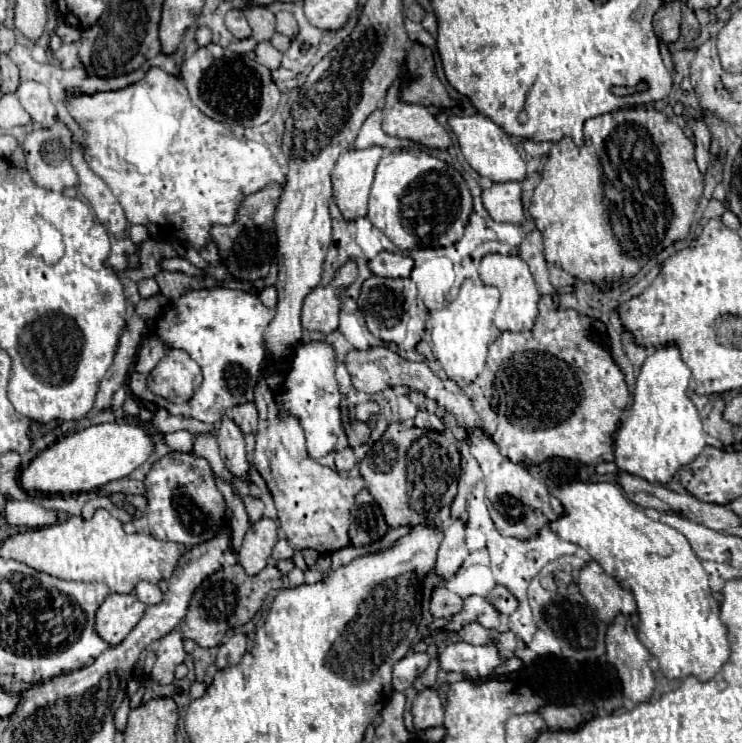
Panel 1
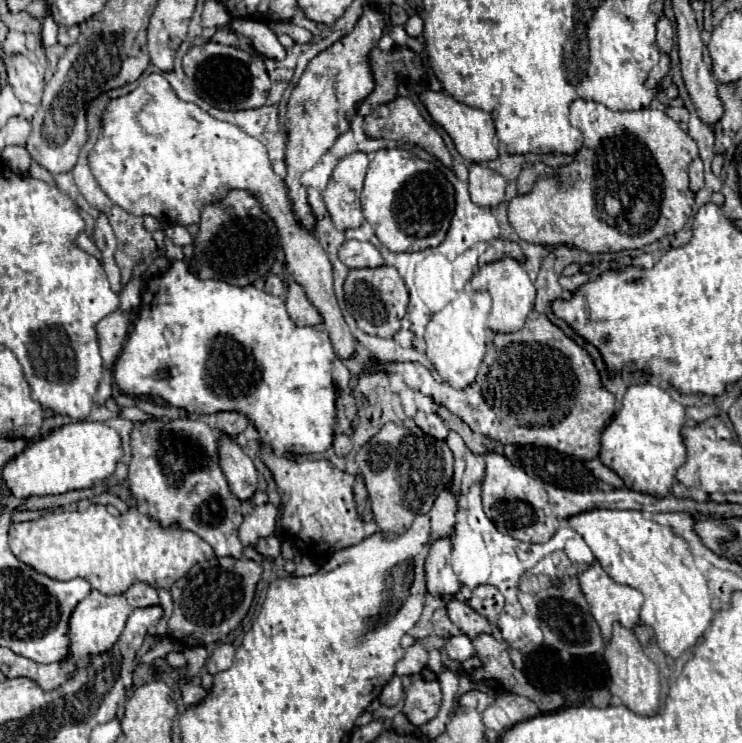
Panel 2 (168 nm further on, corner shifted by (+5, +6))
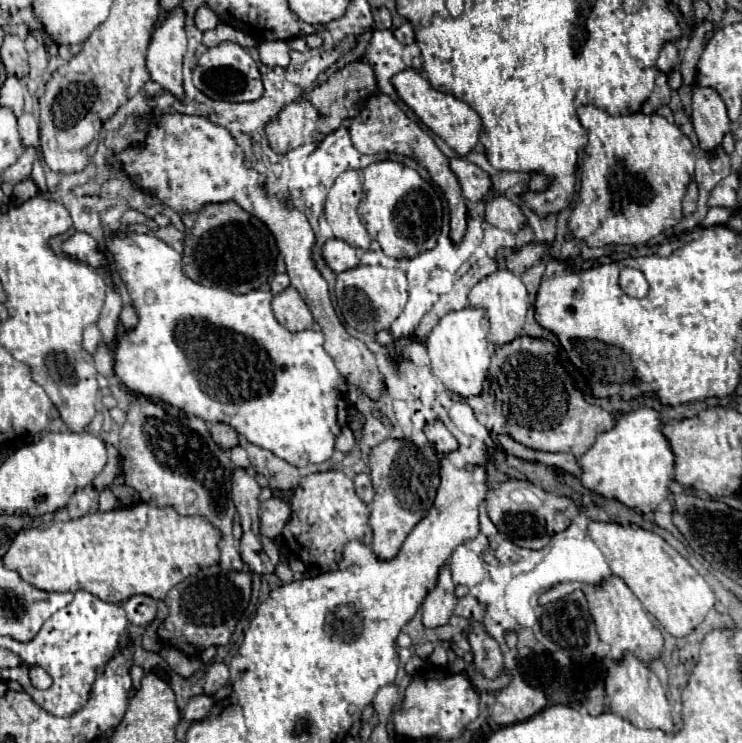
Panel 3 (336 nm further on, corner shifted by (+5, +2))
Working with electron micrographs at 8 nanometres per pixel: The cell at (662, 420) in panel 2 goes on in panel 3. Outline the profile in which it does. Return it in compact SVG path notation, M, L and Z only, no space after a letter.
M640 408L624 414L616 426L602 432L594 446L578 458L580 482L590 492L614 498L638 514L654 512L668 496L668 482L674 476L674 454L660 432L660 414L652 408Z

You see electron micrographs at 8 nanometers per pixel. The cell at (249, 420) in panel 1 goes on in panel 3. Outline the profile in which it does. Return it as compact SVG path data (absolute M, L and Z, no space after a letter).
M212 424L210 426L210 434L212 434L212 440L216 440L216 444L222 448L222 450L230 450L234 446L238 446L238 434L228 426L228 424Z

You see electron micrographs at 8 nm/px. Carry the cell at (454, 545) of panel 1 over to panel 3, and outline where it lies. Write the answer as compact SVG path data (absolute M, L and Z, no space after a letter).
M442 568L436 588L422 602L422 624L426 628L436 628L436 626L448 624L454 604L456 604L454 582L452 582L448 568Z

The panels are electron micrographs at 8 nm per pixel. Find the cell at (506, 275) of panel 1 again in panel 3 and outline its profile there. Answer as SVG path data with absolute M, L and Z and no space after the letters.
M496 270L494 274L482 278L472 288L472 292L468 294L468 306L486 310L488 320L490 320L488 342L494 346L504 346L520 336L520 332L524 328L524 318L526 318L530 300L528 300L528 292L526 292L526 286L520 280L520 276L512 274L510 270Z

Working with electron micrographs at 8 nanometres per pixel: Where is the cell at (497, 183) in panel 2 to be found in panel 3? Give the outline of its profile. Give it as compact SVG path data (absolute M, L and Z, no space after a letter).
M450 158L450 170L456 174L462 196L470 202L478 202L490 194L490 176L476 164L466 162L464 158Z

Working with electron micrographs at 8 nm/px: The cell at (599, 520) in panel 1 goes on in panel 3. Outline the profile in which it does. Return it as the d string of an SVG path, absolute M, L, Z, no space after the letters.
M590 522L588 536L606 556L612 572L638 596L644 608L676 638L690 634L714 606L716 598L706 580L664 538L638 526Z

